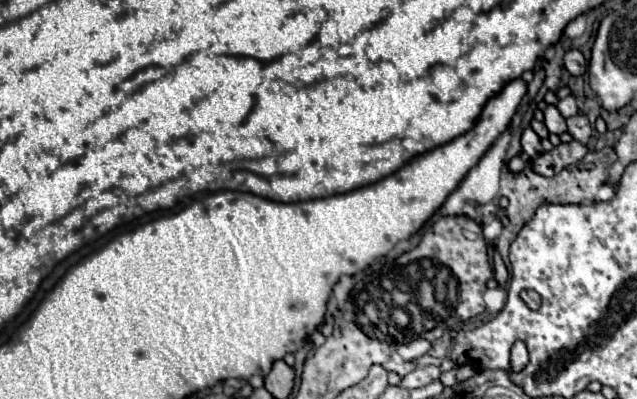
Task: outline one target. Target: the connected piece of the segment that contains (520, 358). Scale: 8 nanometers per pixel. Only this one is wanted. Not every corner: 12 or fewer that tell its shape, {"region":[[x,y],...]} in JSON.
{"region":[[515,342],[511,350],[513,370],[521,370],[529,360],[523,342]]}

